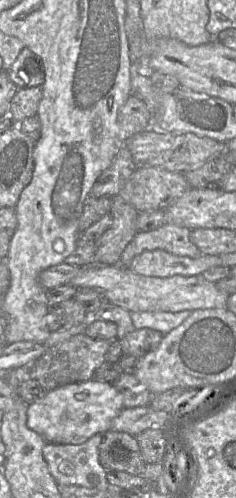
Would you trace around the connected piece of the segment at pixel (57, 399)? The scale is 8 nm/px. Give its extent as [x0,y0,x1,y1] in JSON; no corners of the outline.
[27,380,123,445]

